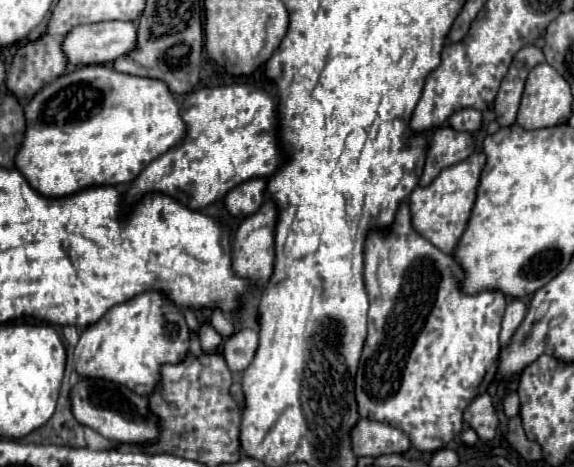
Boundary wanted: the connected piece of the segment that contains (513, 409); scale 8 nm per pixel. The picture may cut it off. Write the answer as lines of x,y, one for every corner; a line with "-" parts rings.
511,392
511,394
503,400
503,408
505,408
505,414
507,414
509,418
517,416
517,414
519,414
519,396
517,396
515,392

